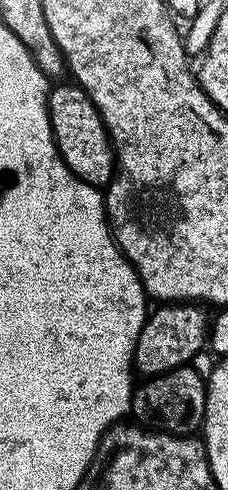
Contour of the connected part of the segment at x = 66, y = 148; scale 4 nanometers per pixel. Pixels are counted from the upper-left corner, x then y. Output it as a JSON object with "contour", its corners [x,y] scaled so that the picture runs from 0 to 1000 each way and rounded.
{"contour":[[[272,165],[224,176],[211,231],[254,310],[281,320],[298,345],[316,345],[316,353],[333,353],[333,361],[351,361],[386,378],[434,386],[478,382],[509,347],[500,294],[447,253],[447,233],[368,180],[320,165]]]}

